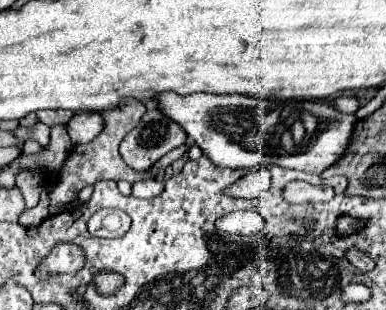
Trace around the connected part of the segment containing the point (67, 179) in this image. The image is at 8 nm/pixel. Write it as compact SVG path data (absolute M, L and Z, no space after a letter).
M127 98L127 102L123 102L123 106L119 108L113 108L113 110L105 110L101 112L103 120L105 120L105 126L103 130L99 132L99 136L95 136L91 142L87 144L77 144L71 152L69 152L69 158L65 162L65 168L61 174L55 174L53 176L53 182L57 184L55 186L55 192L51 192L51 208L49 212L51 214L57 214L57 206L63 204L63 202L73 202L77 198L77 192L87 186L87 184L95 184L97 180L127 180L127 182L137 182L137 180L145 180L149 178L145 172L135 172L131 170L121 154L119 154L119 142L123 140L123 136L133 130L137 124L139 124L139 118L145 114L145 104L135 100L135 98Z

